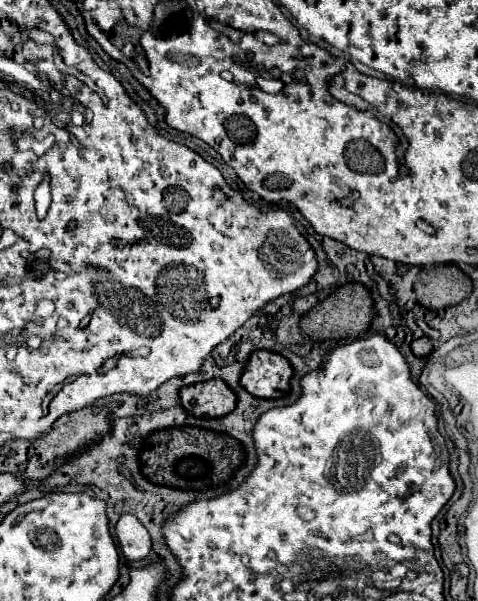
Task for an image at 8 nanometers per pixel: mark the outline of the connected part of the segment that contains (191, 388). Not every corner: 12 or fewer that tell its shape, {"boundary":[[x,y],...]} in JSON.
{"boundary":[[222,379],[182,387],[194,417],[224,417],[236,395]]}

